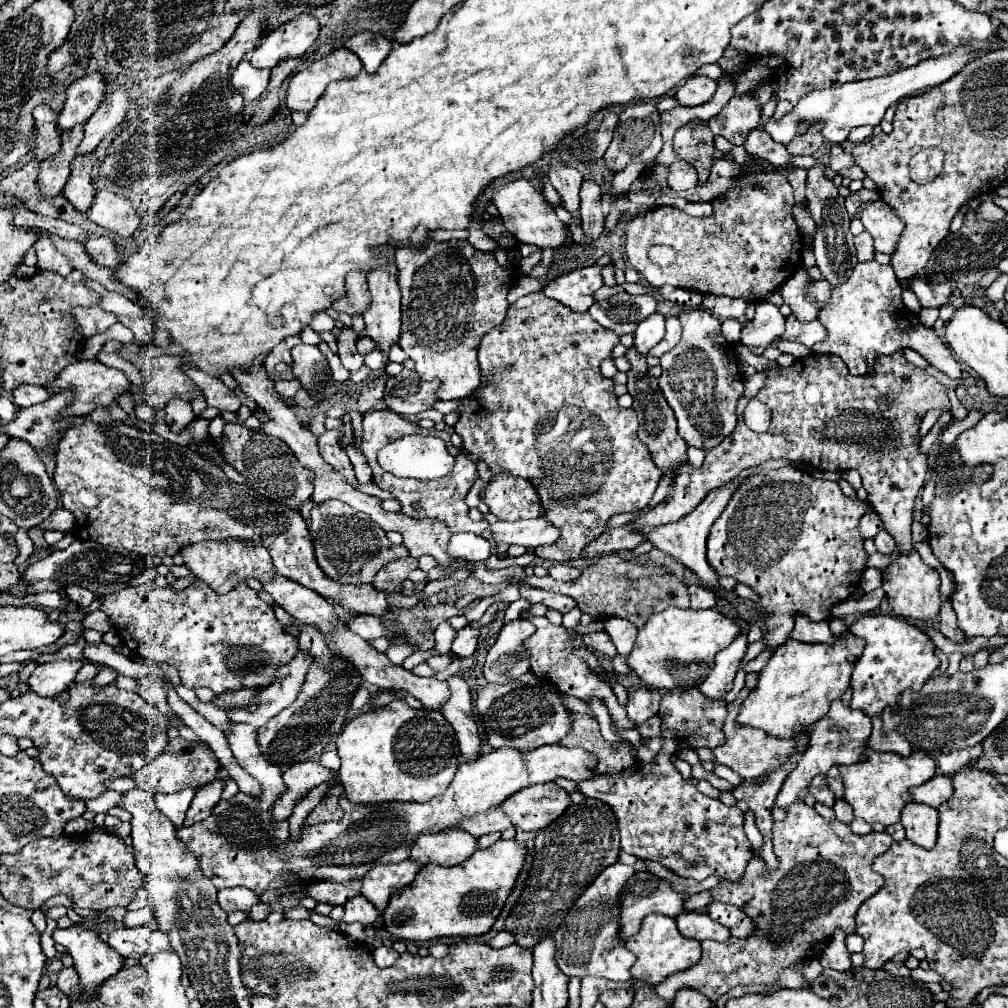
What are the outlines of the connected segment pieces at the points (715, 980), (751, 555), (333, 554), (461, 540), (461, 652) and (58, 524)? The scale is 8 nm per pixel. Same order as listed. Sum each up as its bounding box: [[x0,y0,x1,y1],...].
[[653,799,893,1003],[707,467,869,649],[309,501,409,583],[447,533,491,561],[453,627,479,657],[30,508,75,532]]

